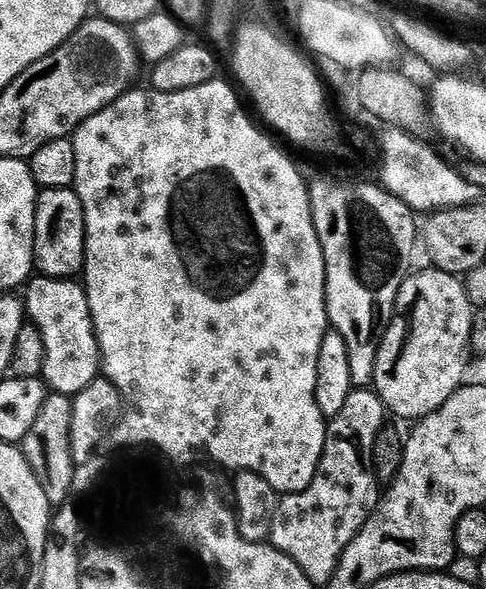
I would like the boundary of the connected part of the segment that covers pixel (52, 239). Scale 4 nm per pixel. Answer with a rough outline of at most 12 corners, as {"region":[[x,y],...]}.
{"region":[[77,189],[42,190],[34,261],[48,278],[77,279],[86,264]]}

